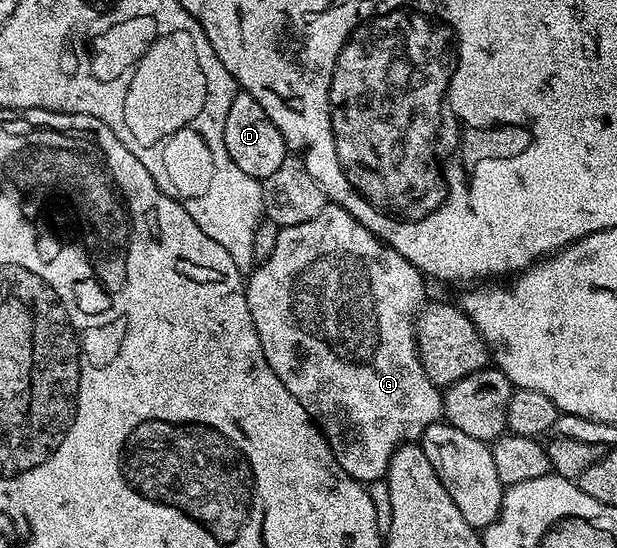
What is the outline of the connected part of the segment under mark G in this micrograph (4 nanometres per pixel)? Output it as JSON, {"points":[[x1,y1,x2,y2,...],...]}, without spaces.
{"points":[[329,202,322,209,322,213,318,213,318,217,313,217,311,221,302,221,302,225,281,227,274,251,246,279,250,317,254,321,254,329,258,329,258,341,262,341,262,353,270,369,278,373,278,381,282,381,282,385,286,385,286,389,294,393,294,401,298,401,298,405,302,405,302,409,306,409,309,417,318,424,334,457,338,457,338,465,342,465,342,469,346,469,350,477,365,485,383,480,388,474,390,457,396,452,396,448,401,443,419,440,427,427,441,418,444,410,441,388,434,386,426,377,422,361,416,352,414,324,416,312,426,299,424,283,426,284,425,276,414,265,410,265,410,261,402,257,402,253,386,246,378,236,370,233,370,229,366,229,366,225,359,223,354,216,346,213,346,209,334,202]]}

